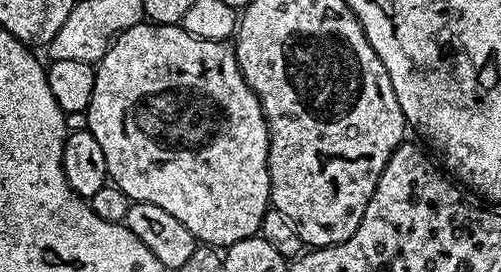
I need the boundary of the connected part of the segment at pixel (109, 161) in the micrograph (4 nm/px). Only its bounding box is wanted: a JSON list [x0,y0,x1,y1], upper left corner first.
[85,23,271,247]

